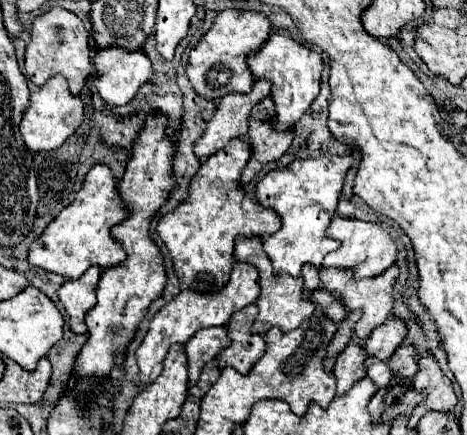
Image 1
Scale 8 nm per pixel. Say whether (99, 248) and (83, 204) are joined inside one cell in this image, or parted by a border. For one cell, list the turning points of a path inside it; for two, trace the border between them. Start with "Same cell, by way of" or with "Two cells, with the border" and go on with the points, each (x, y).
Same cell, by way of (93, 242), (95, 226)

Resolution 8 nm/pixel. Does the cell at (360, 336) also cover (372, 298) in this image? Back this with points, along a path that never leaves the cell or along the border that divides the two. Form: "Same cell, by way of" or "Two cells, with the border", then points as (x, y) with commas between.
Same cell, by way of (368, 317)

